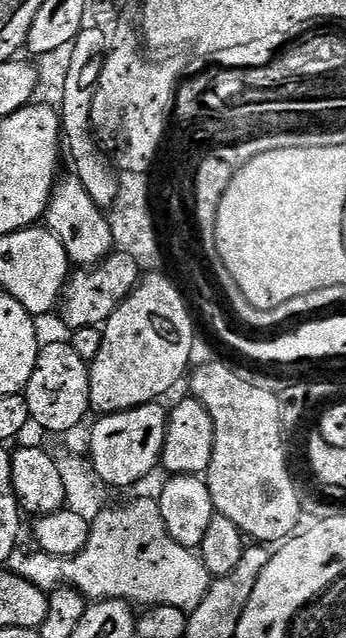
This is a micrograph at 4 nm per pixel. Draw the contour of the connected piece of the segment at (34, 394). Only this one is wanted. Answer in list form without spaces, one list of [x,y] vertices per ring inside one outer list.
[[[50,341],[38,350],[32,379],[28,379],[24,394],[28,403],[31,422],[50,433],[66,433],[74,429],[86,413],[91,412],[90,383],[92,374],[87,358],[82,358],[70,345],[62,341]]]

